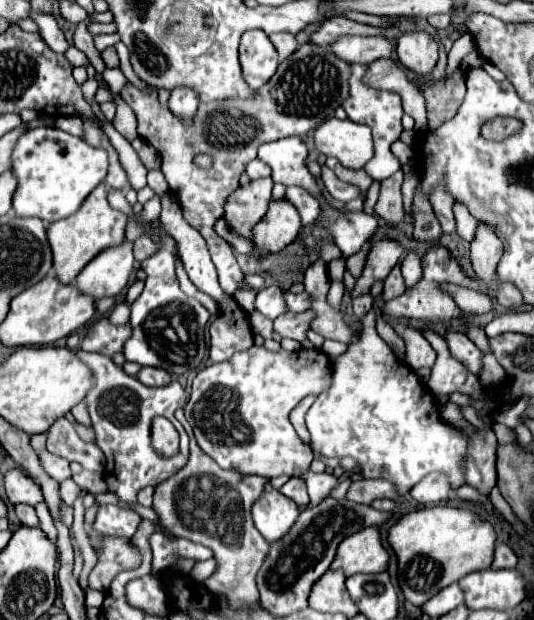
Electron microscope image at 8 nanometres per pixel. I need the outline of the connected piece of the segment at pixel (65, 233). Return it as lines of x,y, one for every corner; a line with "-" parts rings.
99,184
91,196
83,202
79,212
75,216
69,216
65,220
57,220
49,226
47,238
53,250
53,268
57,278
63,284
71,284
81,268
91,262
101,250
109,246
119,246
125,240
125,226
127,226
127,216
119,210
113,210
109,200
107,200
107,186

